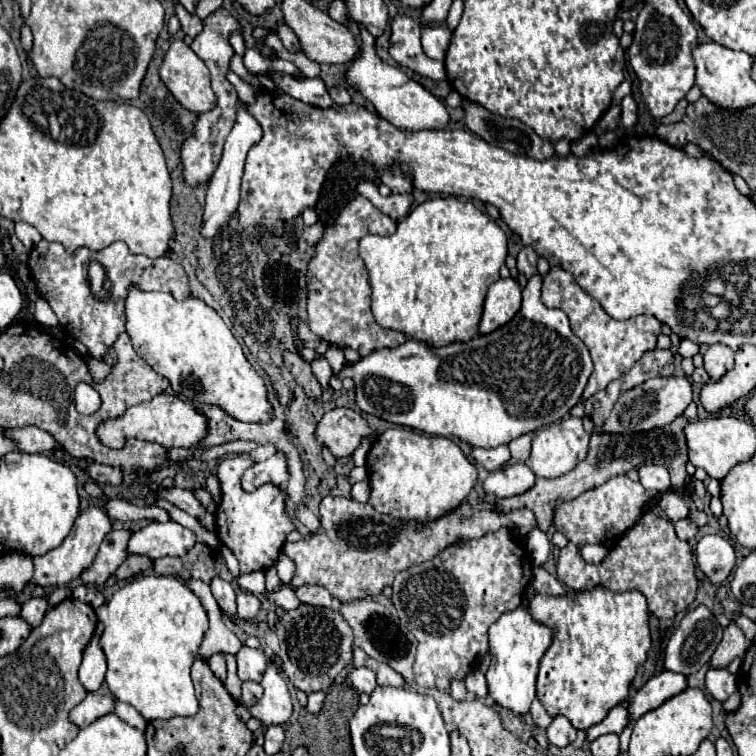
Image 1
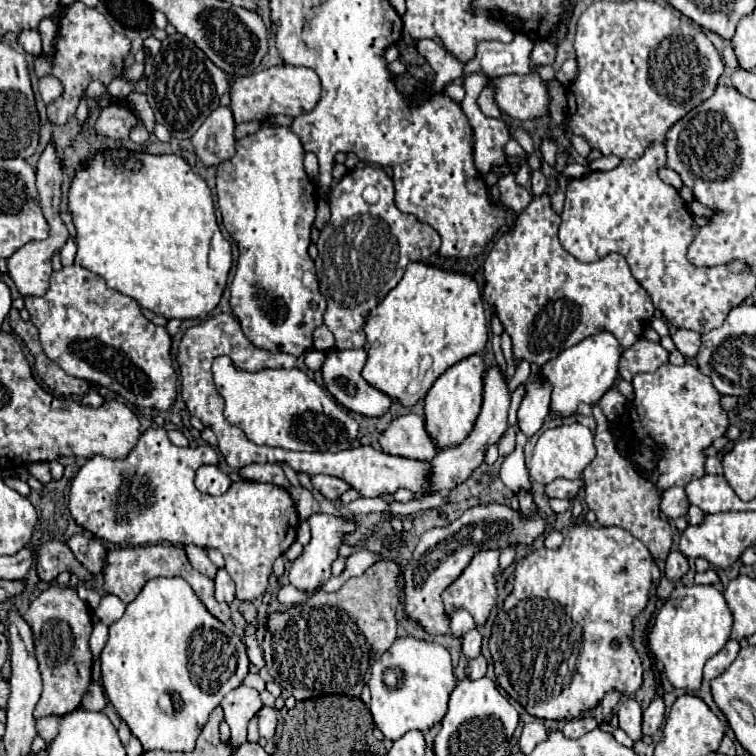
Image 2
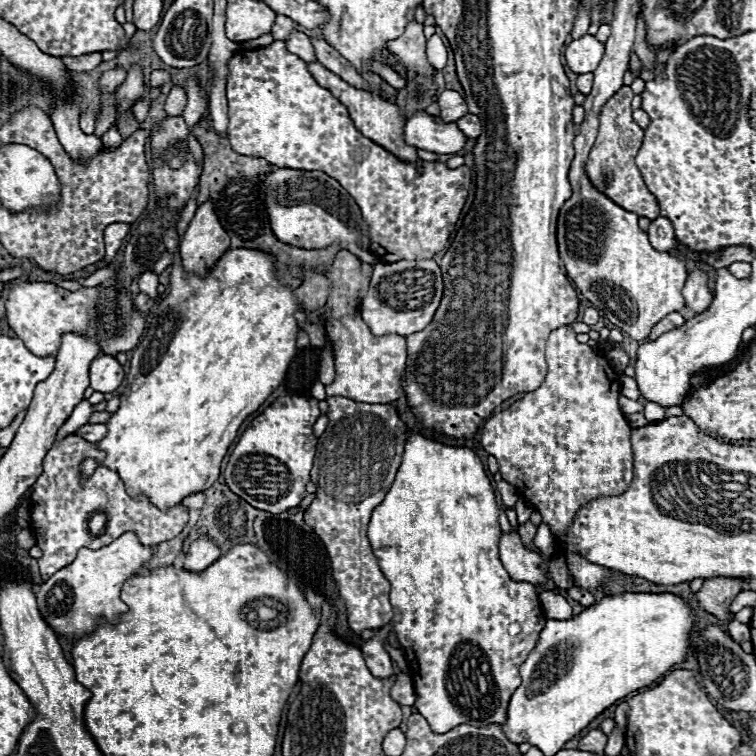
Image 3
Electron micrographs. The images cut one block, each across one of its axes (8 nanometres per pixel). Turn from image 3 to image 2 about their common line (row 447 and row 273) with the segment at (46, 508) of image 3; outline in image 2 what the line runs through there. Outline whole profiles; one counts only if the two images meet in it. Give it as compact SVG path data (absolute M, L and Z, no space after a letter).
M78 264L66 266L60 272L52 272L50 290L44 296L26 296L24 304L30 312L32 324L40 332L40 342L46 356L54 360L64 372L68 372L74 378L82 378L110 388L134 406L168 410L174 404L176 374L170 360L168 332L164 330L164 326L156 326L150 320L146 320L134 298L128 298L114 288L108 288L102 276L96 276L94 272Z

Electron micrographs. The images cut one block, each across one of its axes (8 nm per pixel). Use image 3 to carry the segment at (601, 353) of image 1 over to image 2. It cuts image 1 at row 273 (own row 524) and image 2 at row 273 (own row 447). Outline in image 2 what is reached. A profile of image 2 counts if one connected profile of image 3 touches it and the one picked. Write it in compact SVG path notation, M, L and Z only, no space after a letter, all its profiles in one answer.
M548 194L534 198L524 212L518 216L508 234L504 234L488 254L484 262L484 300L488 306L496 308L504 330L512 338L514 364L526 360L528 364L544 366L554 360L566 348L582 342L586 336L608 330L612 332L620 346L628 350L644 332L654 316L654 304L648 292L634 280L626 260L620 254L608 254L598 262L580 262L570 256L558 242L560 216L552 210Z

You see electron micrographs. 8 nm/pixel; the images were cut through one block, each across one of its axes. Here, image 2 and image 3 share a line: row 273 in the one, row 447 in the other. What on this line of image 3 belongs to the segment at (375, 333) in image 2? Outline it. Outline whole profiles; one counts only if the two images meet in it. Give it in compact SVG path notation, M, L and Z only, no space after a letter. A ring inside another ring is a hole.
M410 432L396 480L384 502L374 508L368 524L372 550L392 584L392 622L414 680L414 706L438 734L458 724L472 724L476 728L504 724L508 700L520 686L520 664L536 648L538 634L546 624L536 588L528 582L514 582L500 562L498 542L502 530L498 516L494 488L472 450L450 448ZM510 624L520 624L520 634L510 636Z

